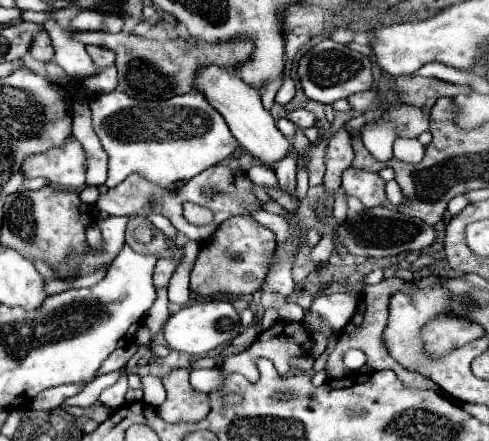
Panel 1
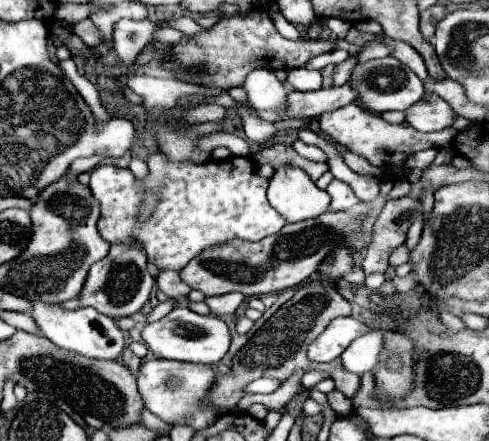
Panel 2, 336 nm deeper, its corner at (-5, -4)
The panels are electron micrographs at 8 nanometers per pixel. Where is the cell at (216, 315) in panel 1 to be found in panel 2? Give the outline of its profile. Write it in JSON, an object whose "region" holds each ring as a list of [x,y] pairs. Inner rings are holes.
{"region":[[[177,307],[163,319],[149,323],[141,335],[155,357],[203,363],[203,365],[211,365],[211,363],[217,363],[219,359],[223,359],[223,355],[229,351],[229,343],[231,343],[231,335],[229,335],[229,329],[223,319],[219,319],[217,315],[197,315],[197,313],[189,311],[187,307]]]}

